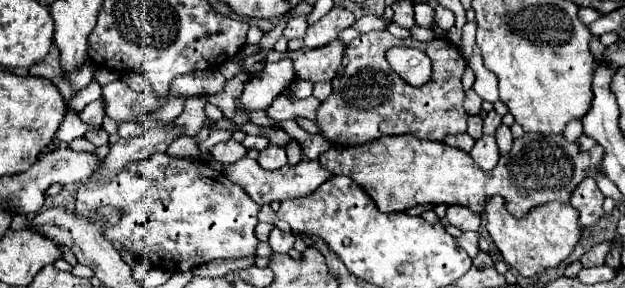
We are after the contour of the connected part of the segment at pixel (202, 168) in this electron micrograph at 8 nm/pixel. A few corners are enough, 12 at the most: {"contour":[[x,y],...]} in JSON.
{"contour":[[168,154],[80,186],[76,214],[168,272],[252,256],[260,206]]}

